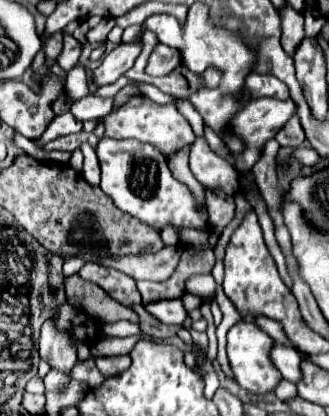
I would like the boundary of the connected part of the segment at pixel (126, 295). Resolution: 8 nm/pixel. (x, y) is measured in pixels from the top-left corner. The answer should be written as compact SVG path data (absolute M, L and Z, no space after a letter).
M86 263L78 275L80 275L80 279L90 281L90 283L98 285L100 289L104 289L108 293L108 297L112 297L114 301L118 301L122 305L136 305L142 301L138 289L136 289L136 281L116 269L102 267L96 263Z

